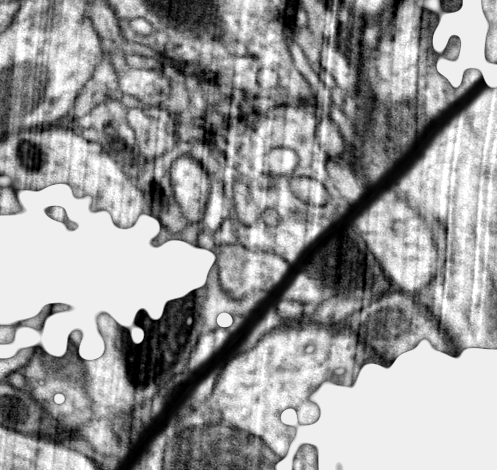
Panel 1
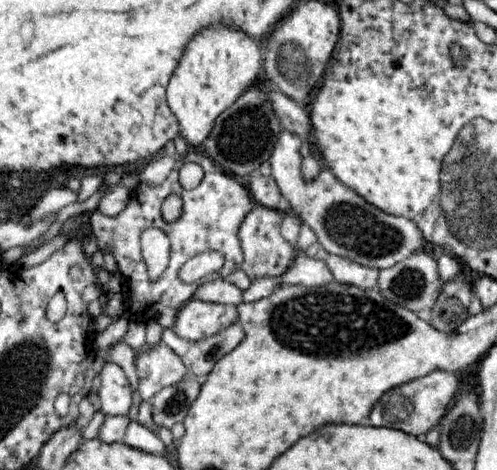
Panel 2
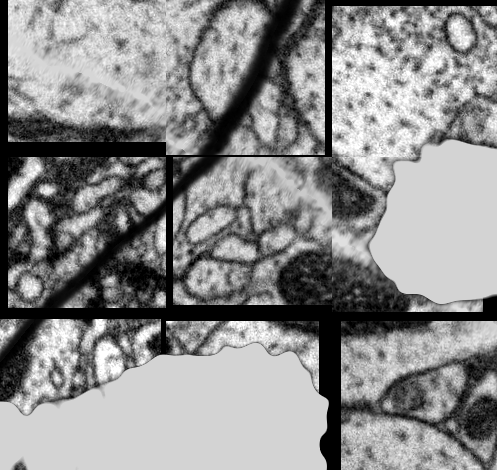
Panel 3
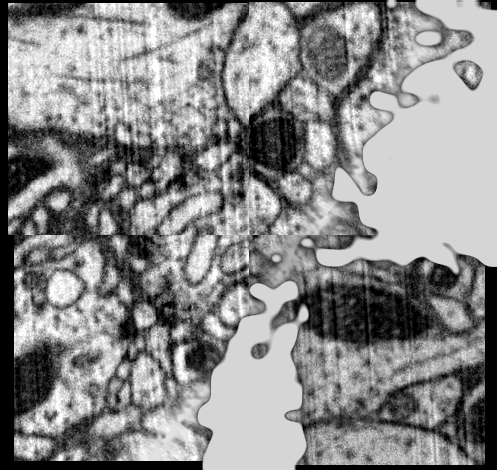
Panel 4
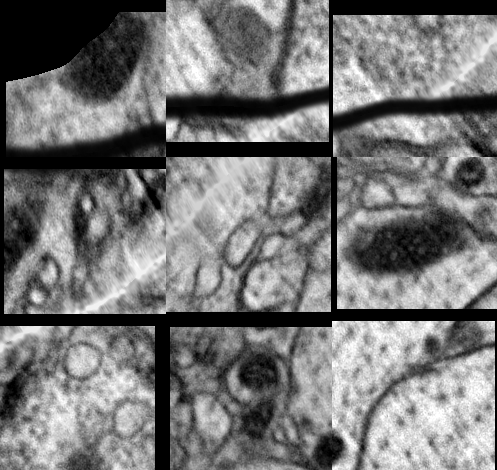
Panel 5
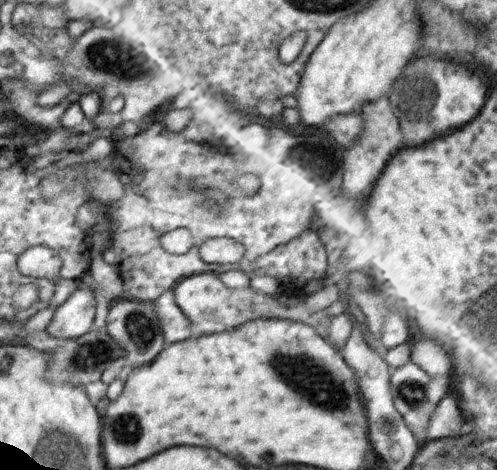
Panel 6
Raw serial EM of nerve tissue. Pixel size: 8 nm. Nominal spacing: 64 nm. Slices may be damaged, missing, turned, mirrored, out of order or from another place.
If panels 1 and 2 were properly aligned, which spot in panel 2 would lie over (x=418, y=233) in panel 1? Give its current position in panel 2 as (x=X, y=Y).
(x=205, y=59)

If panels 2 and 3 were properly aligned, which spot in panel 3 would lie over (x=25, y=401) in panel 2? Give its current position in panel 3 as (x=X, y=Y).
(x=22, y=367)

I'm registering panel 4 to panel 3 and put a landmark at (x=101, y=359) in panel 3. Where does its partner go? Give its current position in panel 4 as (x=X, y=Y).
(x=143, y=369)

